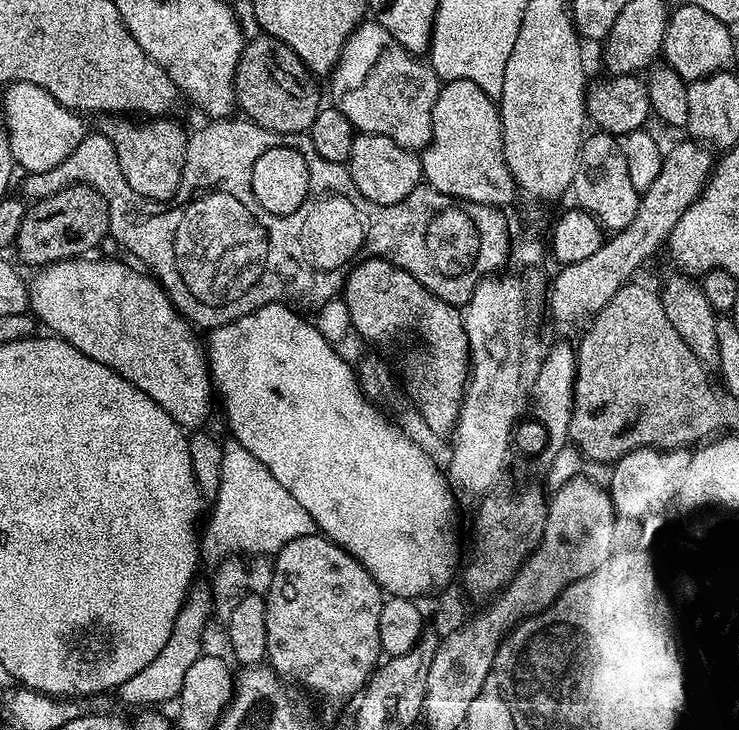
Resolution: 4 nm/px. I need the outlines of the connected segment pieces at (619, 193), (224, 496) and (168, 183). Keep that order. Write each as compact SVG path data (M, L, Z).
M593 131L584 140L580 148L580 159L570 189L579 207L588 211L609 233L620 232L638 214L638 202L641 193L630 182L630 173L626 170L626 154L622 154L620 140L609 132Z
M231 438L225 439L222 445L221 481L216 499L210 504L212 513L208 516L208 525L205 528L203 525L202 535L199 537L200 554L205 565L208 563L208 566L215 566L225 556L237 554L243 554L245 557L271 557L280 552L282 546L294 542L294 538L317 535L318 529L314 518L310 518L306 509L295 500L294 494L290 494L290 490L285 490L278 483L278 478L274 478L274 474L270 474L270 470L266 470L266 466L262 466L262 462L258 462L258 458L250 454L250 450L246 450L246 446Z
M108 114L104 120L98 124L99 131L104 133L110 142L114 142L114 148L118 154L118 166L122 170L122 178L130 182L130 190L138 194L148 196L151 200L171 201L172 195L178 190L181 178L184 177L184 155L188 149L189 133L184 132L184 128L172 118L148 118L145 124L135 124L135 119L121 118L116 114Z

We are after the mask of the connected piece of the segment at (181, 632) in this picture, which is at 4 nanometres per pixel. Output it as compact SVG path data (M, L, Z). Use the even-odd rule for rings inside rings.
M199 586L191 589L189 596L184 600L178 618L175 619L174 630L171 631L170 638L167 639L161 653L144 670L120 684L120 687L116 690L116 695L124 703L130 706L138 706L137 708L158 706L160 702L177 699L186 671L190 670L191 663L196 662L197 658L203 653L202 638L208 620L211 621L212 615L211 591L205 587L204 589L199 588Z

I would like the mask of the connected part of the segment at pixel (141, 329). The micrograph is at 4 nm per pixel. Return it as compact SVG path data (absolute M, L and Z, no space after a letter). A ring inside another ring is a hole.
M92 258L55 260L53 264L43 265L27 285L31 315L43 327L45 324L51 335L70 342L70 346L82 350L86 358L102 362L102 366L138 386L142 394L154 398L154 402L158 402L181 428L203 429L212 412L212 404L214 408L214 389L212 375L208 372L208 357L201 341L200 344L196 341L193 325L185 320L155 276L139 267L131 268L120 260L88 259Z

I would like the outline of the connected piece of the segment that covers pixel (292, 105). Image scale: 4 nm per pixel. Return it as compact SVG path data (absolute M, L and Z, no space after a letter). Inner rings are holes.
M264 33L244 45L235 68L237 107L253 124L274 133L307 133L320 113L322 101L315 75L285 43Z

